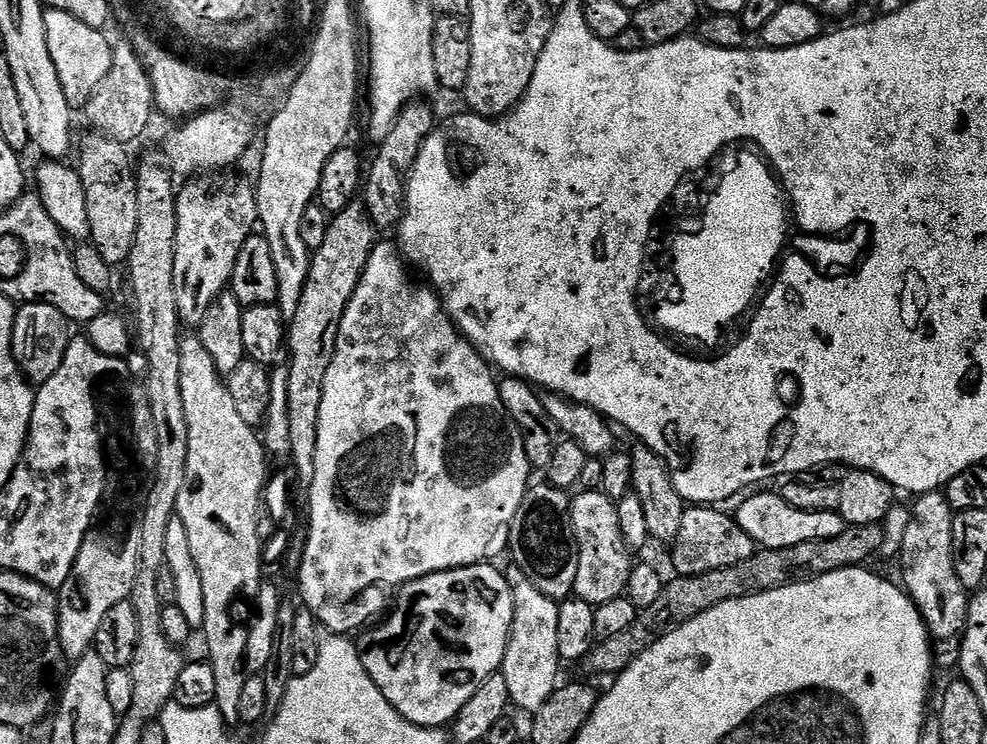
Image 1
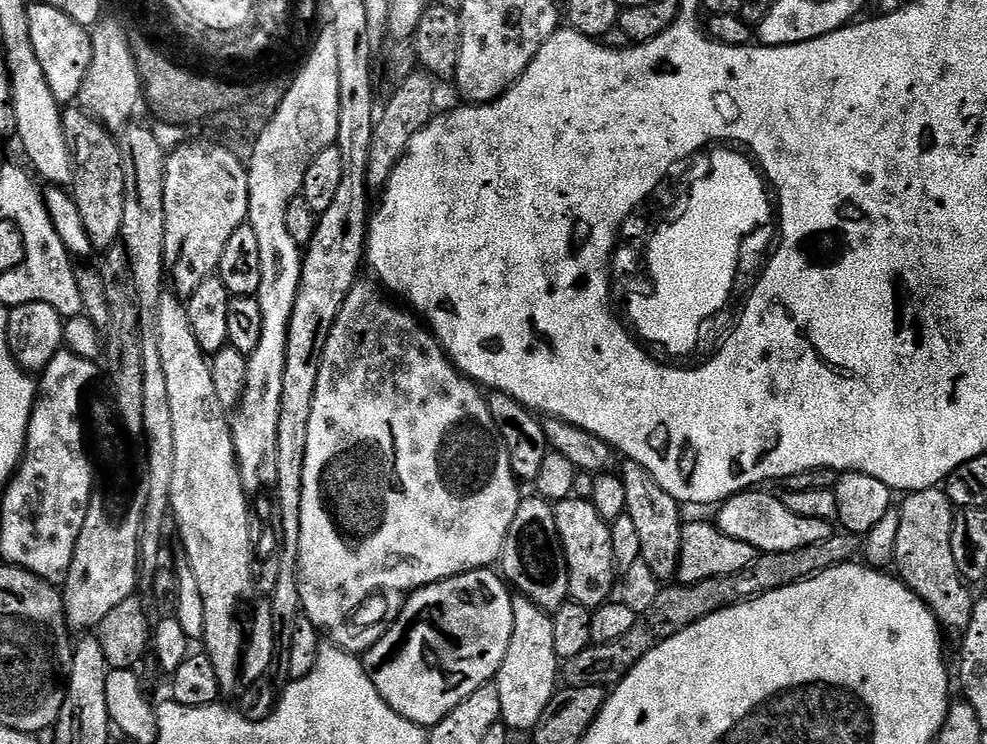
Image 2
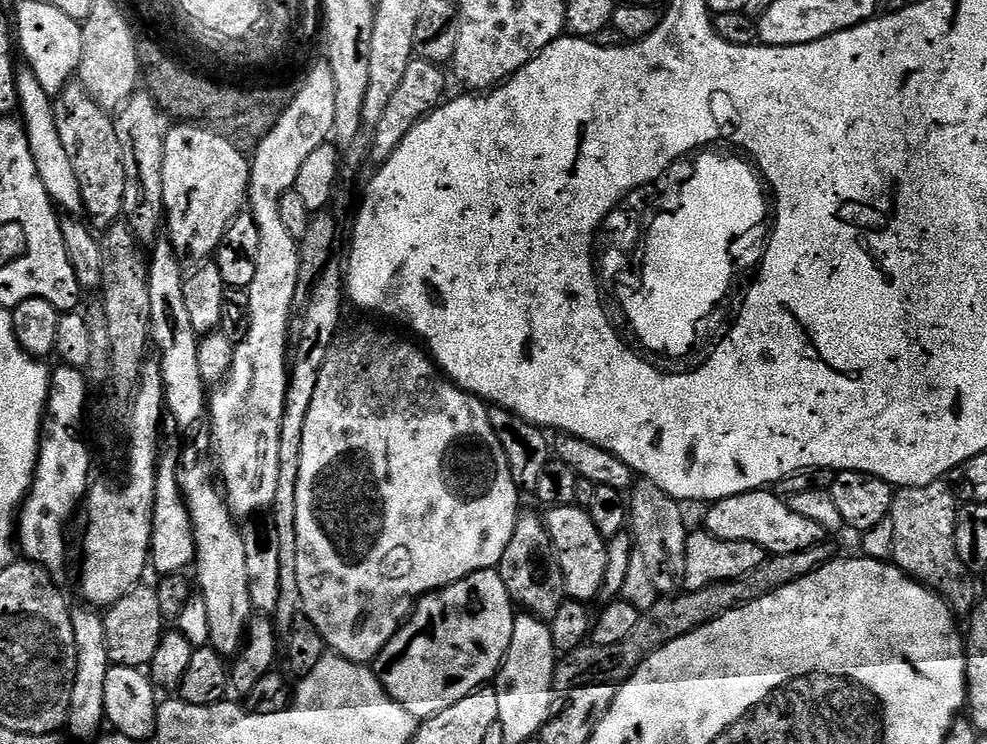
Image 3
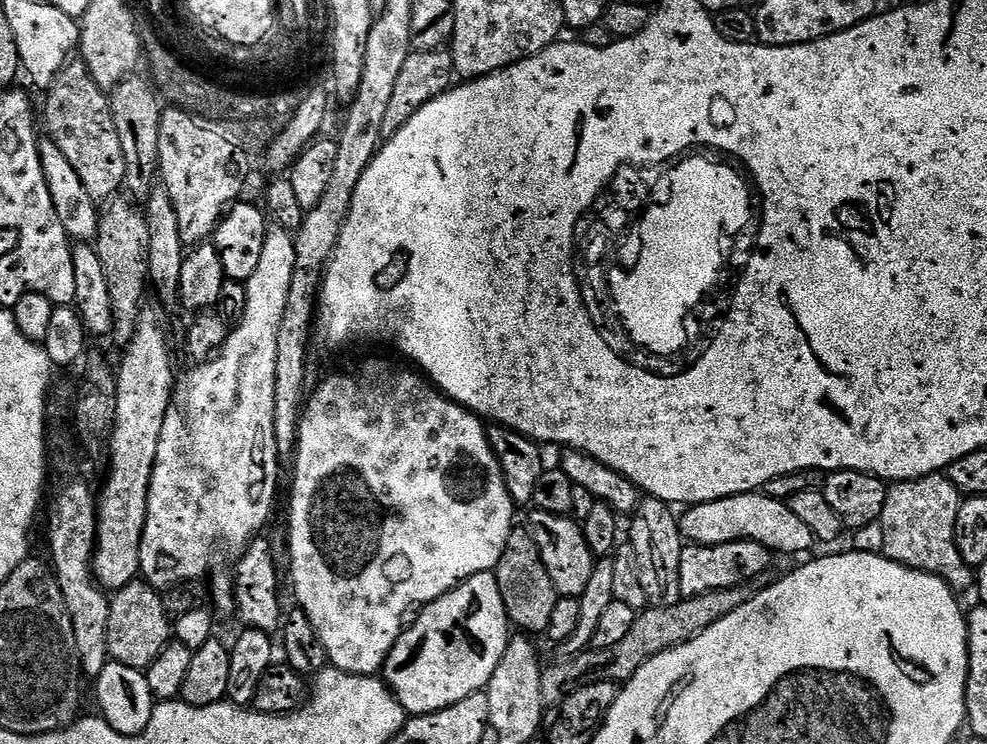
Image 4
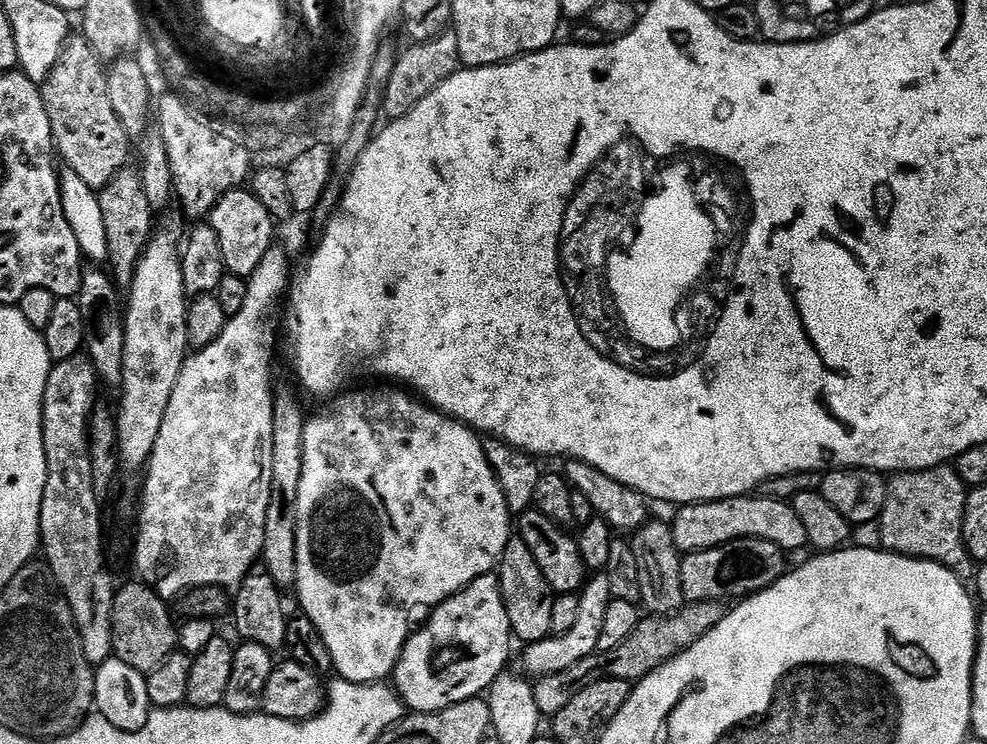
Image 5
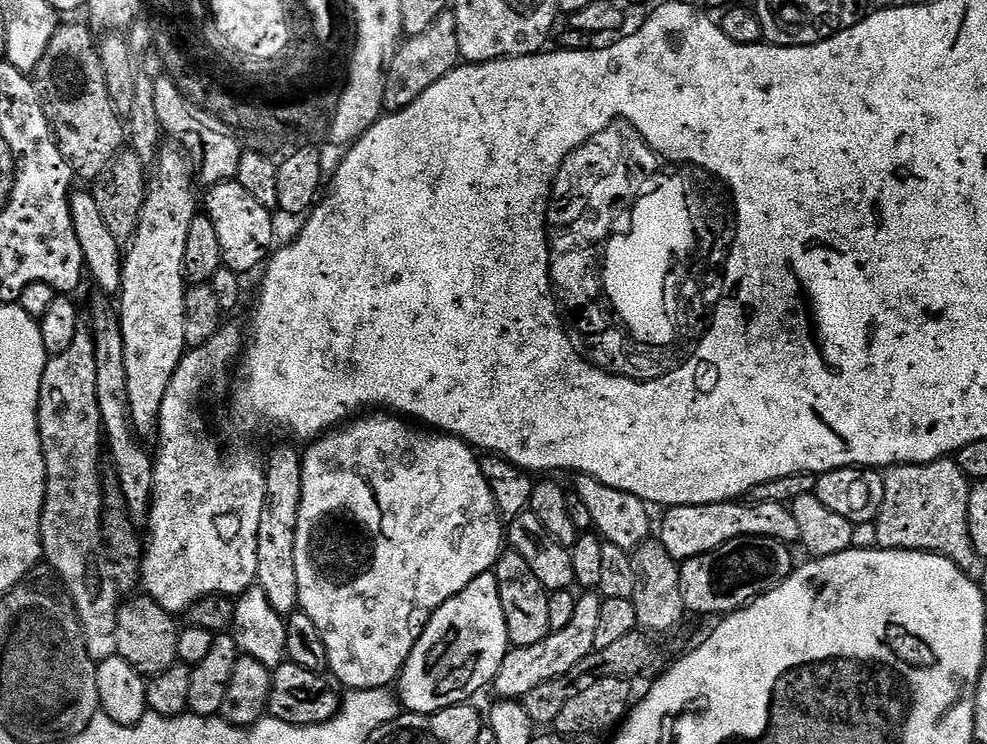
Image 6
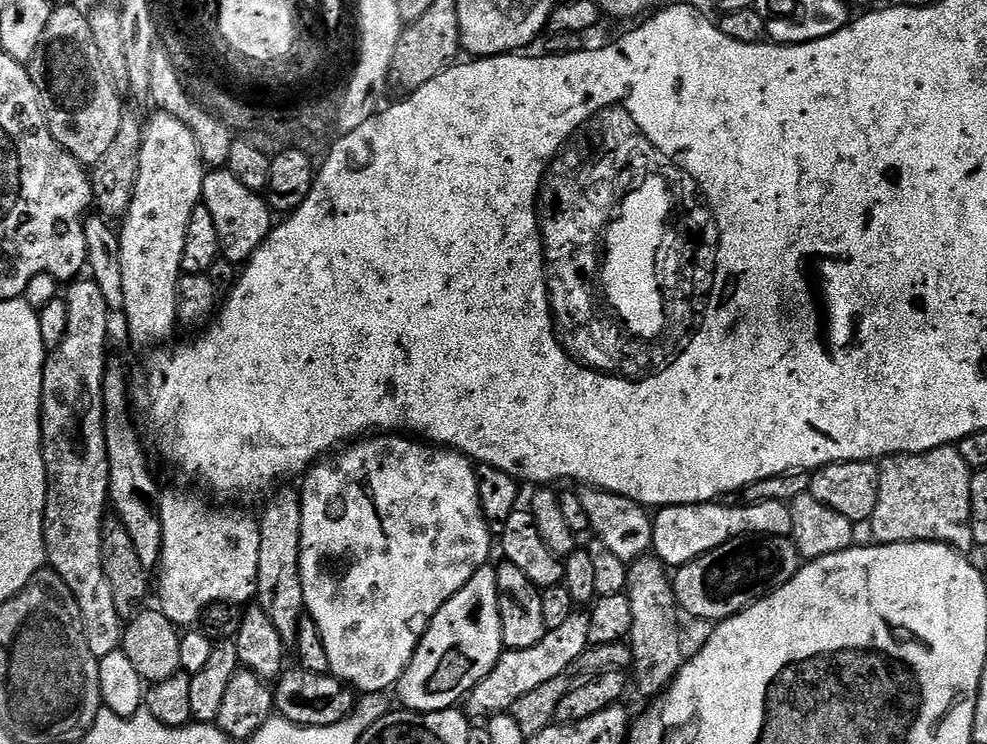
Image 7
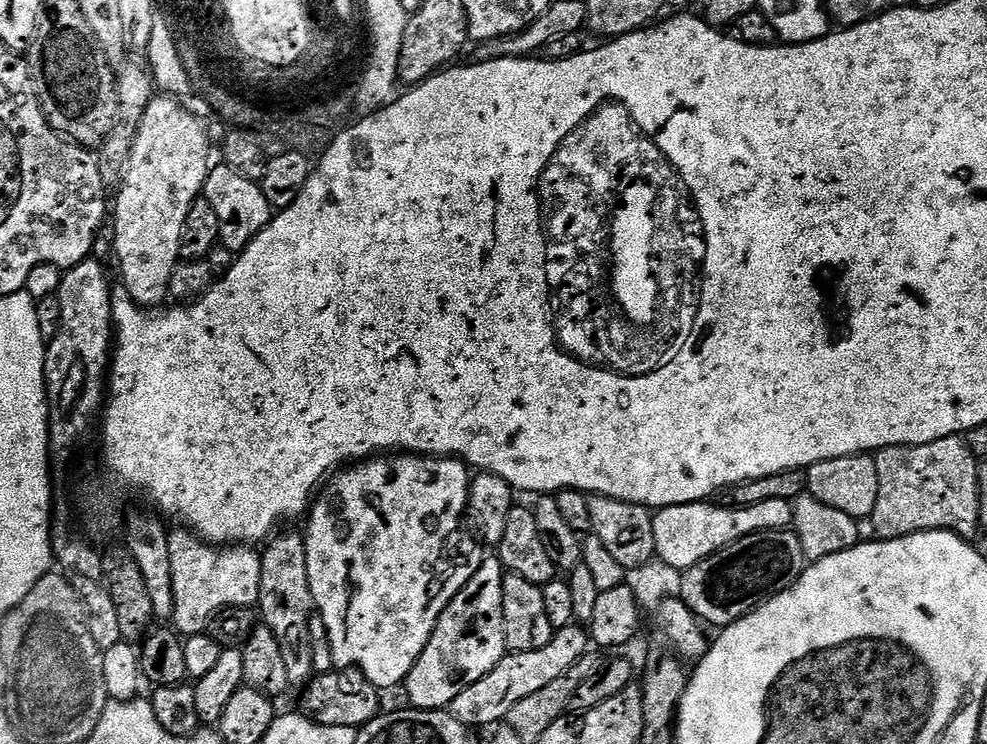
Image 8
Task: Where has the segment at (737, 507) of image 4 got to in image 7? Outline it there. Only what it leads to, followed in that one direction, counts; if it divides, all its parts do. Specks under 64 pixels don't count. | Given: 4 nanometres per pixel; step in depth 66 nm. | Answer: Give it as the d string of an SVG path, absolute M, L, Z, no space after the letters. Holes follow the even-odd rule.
M728 502L706 504L670 504L655 513L652 522L652 547L656 559L666 566L689 564L702 554L722 546L734 536L791 537L790 510L782 502L744 504L731 508Z

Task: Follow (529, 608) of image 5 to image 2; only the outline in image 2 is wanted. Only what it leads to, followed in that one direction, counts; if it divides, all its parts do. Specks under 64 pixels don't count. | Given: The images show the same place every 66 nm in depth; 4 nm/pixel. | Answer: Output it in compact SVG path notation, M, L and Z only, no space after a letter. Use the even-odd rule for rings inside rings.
M539 494L525 495L521 499L518 510L514 514L514 522L510 522L508 539L506 541L506 559L503 561L504 572L502 576L505 581L528 580L524 584L523 591L531 599L535 600L545 610L555 610L563 606L564 601L569 599L568 594L568 563L564 557L564 545L560 543L558 534L558 522L556 521L556 510L551 500L545 500Z

